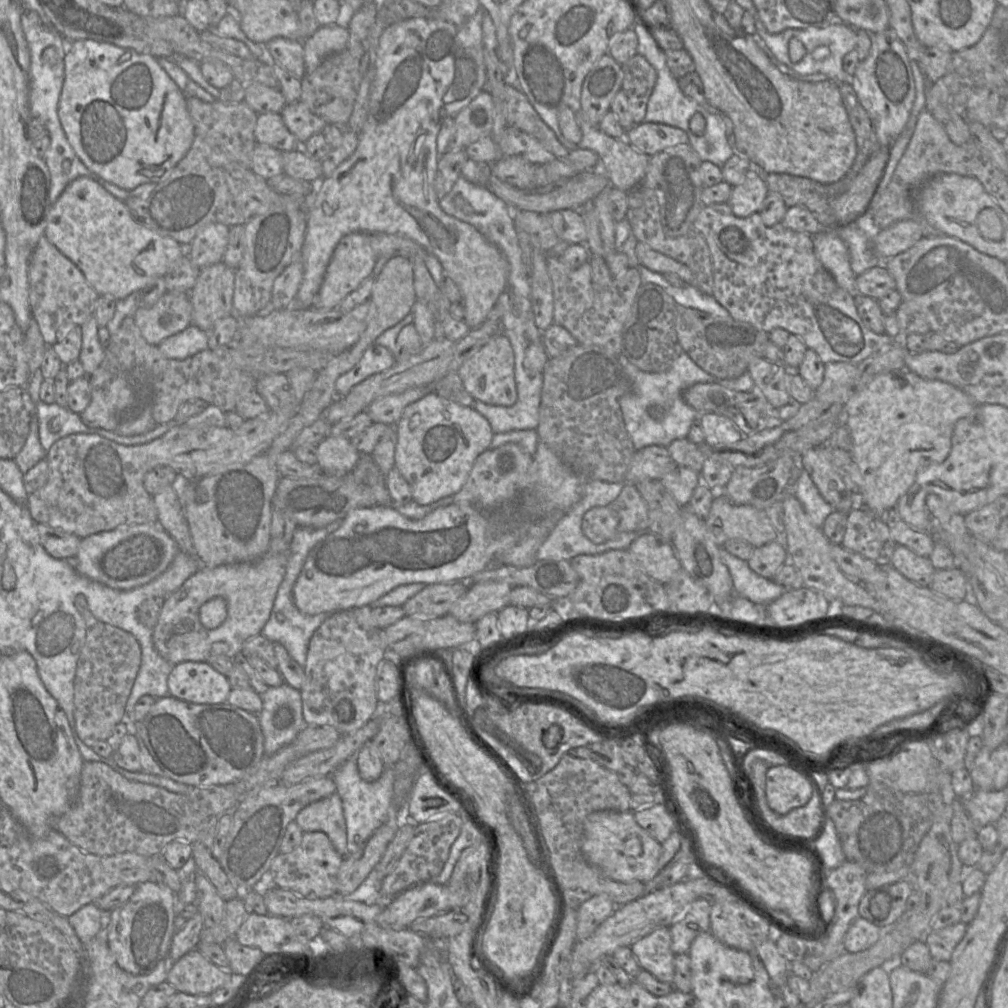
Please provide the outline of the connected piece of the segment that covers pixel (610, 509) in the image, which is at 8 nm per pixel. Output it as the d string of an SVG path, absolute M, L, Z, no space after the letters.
M628 483L612 503L588 510L581 523L584 535L595 544L628 532L643 533L647 528L647 505L635 485Z

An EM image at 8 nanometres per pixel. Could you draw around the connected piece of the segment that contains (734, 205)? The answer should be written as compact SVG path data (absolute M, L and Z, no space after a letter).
M748 170L743 182L732 187L727 204L737 217L745 218L759 213L769 192L764 180L754 171Z

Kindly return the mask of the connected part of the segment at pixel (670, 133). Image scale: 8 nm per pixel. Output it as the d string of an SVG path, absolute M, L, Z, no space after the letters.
M641 122L626 129L624 139L636 150L652 156L665 149L688 144L687 132L662 123Z

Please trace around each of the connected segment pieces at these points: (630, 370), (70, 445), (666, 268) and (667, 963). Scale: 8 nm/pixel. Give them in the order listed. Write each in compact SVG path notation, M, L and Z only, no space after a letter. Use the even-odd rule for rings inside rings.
M622 354L617 359L632 383L631 391L620 399L620 407L626 430L636 451L652 445L667 447L675 440L687 439L690 429L697 424L701 415L688 406L682 398L682 393L690 386L696 383L715 383L737 392L749 392L755 388L754 381L747 373L735 379L717 378L696 365L686 354L676 358L671 367L662 373L643 372ZM667 404L669 409L662 420L651 418L650 407Z
M272 412L254 419L244 420L238 428L172 427L162 437L152 442L125 446L95 434L71 434L56 441L46 452L48 479L45 485L28 496L27 508L31 518L38 524L85 538L87 536L110 531L122 526L138 524L156 524L158 519L152 495L143 485L145 474L156 466L165 466L174 470L186 480L199 479L216 474L227 466L247 463L268 451L275 438L285 429L292 417L290 412Z
M638 242L636 246L636 255L639 264L650 271L660 274L676 274L688 285L693 286L693 273L686 265L653 250L642 242Z
M669 928L652 931L631 945L631 949L642 969L662 982L673 983L675 954L671 950Z

